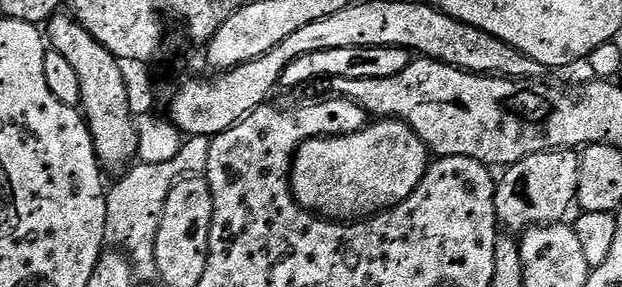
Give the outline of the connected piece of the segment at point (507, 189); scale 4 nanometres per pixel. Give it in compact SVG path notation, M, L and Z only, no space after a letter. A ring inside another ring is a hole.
M574 149L546 150L533 156L525 156L517 164L506 167L502 171L503 179L498 179L495 187L495 217L508 231L522 232L532 226L551 225L563 222L571 206L576 205L577 184L579 183L579 154Z

